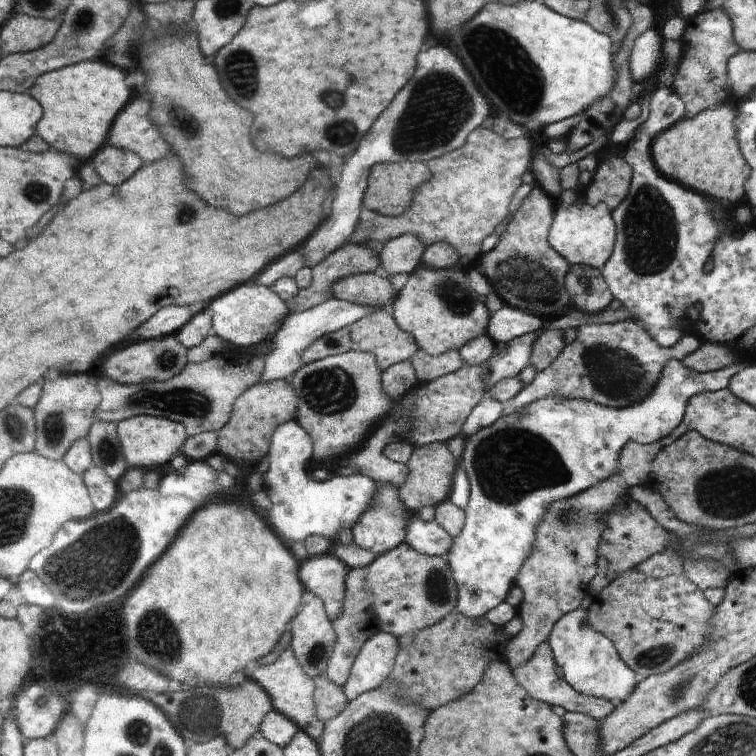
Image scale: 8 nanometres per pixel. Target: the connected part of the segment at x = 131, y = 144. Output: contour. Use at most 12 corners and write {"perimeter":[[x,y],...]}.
{"perimeter":[[150,100],[121,112],[108,144],[148,163],[170,144],[150,120]]}

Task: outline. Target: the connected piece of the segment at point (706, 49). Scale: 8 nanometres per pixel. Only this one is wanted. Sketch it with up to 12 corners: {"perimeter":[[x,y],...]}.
{"perimeter":[[725,10],[685,18],[671,87],[690,116],[724,104],[741,48]]}

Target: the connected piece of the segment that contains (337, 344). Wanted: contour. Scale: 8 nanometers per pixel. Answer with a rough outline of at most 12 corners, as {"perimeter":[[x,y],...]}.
{"perimeter":[[350,328],[316,338],[300,356],[303,364],[349,351]]}

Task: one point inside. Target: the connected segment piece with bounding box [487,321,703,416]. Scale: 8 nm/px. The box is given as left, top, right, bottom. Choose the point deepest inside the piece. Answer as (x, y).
(616, 365)

